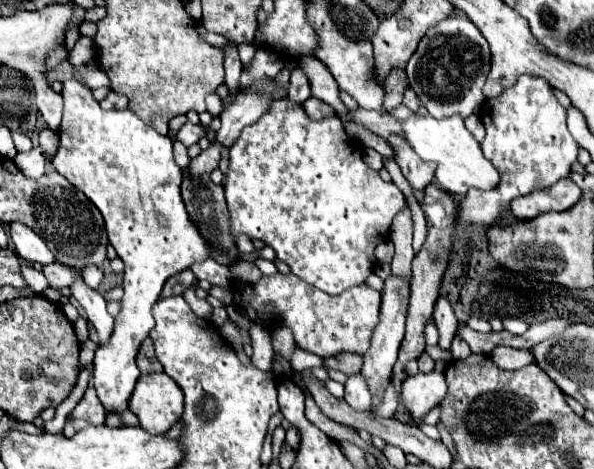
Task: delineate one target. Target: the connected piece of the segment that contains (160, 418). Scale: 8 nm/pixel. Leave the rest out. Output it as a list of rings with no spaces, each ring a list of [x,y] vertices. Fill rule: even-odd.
[[[164,372],[138,378],[128,408],[150,434],[166,434],[182,416],[184,394]]]

